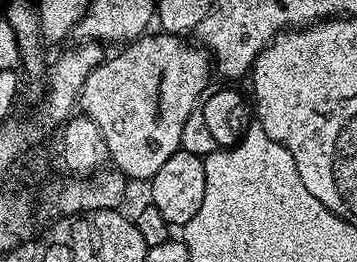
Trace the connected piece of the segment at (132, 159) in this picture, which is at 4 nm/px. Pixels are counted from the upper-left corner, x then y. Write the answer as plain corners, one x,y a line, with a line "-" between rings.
157,31
154,37
149,36
142,35
136,41
128,42
122,48
125,50
114,57
113,54
106,56
101,65
87,75
79,100
80,112
89,117
95,127
99,127
117,172
142,183
153,178
155,171
159,171
159,167
163,167
163,163
167,163
167,159
171,159
171,155
181,148
183,123
187,123
187,115
191,115
202,91
211,85
211,58
200,44
164,31

